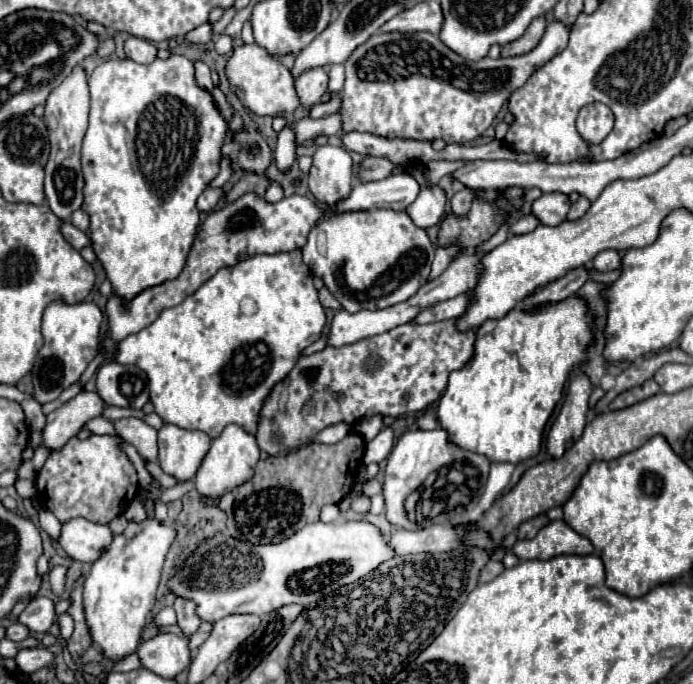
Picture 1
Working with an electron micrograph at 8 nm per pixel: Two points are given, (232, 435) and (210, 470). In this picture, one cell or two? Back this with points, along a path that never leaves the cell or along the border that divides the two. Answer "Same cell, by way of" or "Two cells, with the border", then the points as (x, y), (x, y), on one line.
Same cell, by way of (228, 455)

